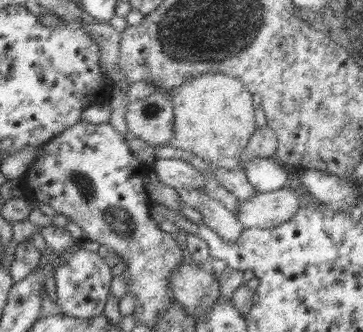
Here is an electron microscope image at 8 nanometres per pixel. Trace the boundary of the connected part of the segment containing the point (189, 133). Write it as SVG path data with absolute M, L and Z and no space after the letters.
M204 74L196 75L184 81L170 94L174 113L174 132L170 139L170 146L174 146L184 155L194 154L200 156L207 163L220 168L238 168L242 161L242 153L246 148L252 133L257 129L254 118L254 104L252 94L246 90L245 85L238 77L228 74Z

